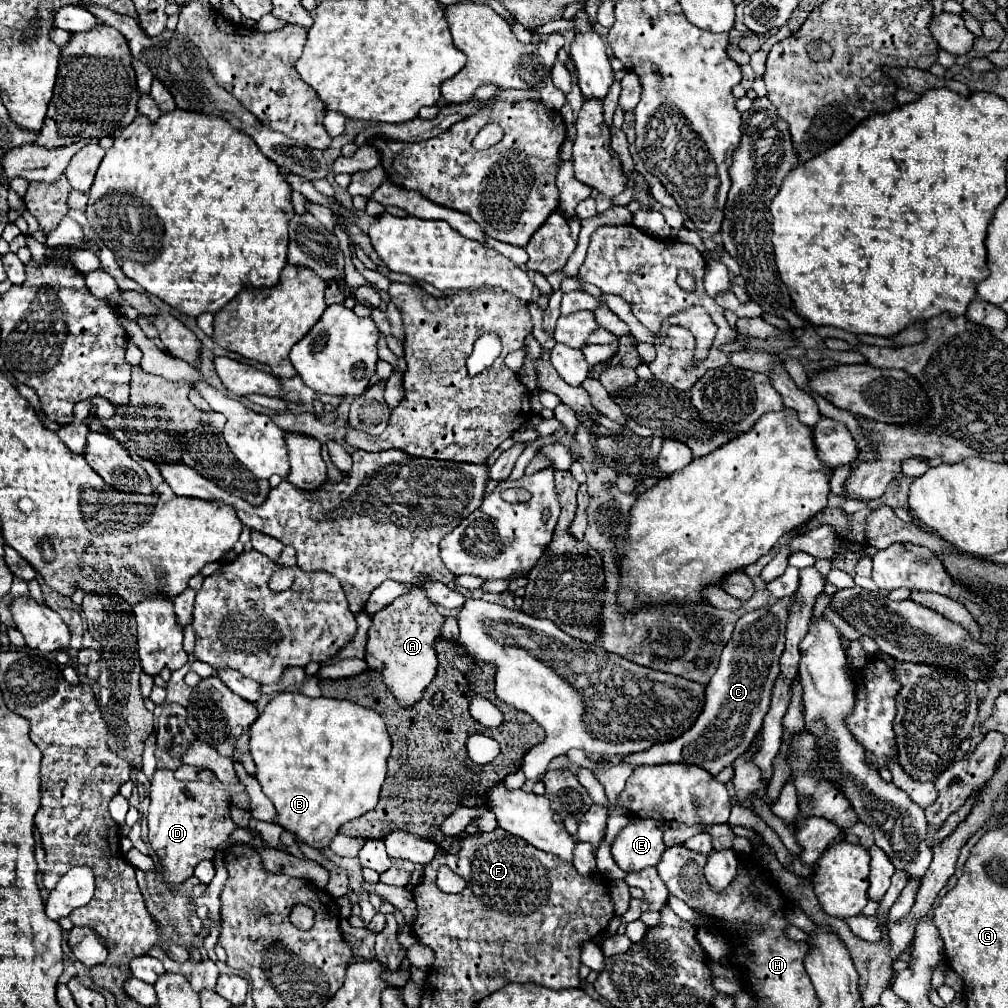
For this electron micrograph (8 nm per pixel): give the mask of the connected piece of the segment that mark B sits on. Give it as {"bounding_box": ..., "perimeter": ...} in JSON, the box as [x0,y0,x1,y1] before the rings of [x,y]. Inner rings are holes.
{"bounding_box":[250,693,390,849],"perimeter":[[[278,693],[262,711],[262,715],[256,719],[256,723],[250,727],[250,755],[256,763],[256,779],[262,785],[262,793],[272,801],[274,809],[276,809],[276,817],[274,823],[280,825],[284,831],[292,833],[296,841],[308,843],[310,847],[316,849],[326,849],[330,847],[330,841],[338,835],[338,831],[342,829],[344,823],[372,811],[380,799],[380,787],[384,783],[386,777],[386,759],[390,755],[390,735],[386,731],[384,721],[380,719],[378,713],[372,713],[370,709],[360,709],[360,705],[352,705],[350,701],[336,701],[336,699],[326,699],[326,697],[318,697],[318,699],[310,699],[304,697],[300,693]]]}

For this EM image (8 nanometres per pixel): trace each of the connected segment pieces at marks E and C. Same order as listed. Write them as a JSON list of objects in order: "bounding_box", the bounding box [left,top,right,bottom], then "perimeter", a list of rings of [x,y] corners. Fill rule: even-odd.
[{"bounding_box":[612,817,666,871],"perimeter":[[[632,817],[612,843],[614,861],[624,871],[642,871],[658,865],[664,851],[666,845],[662,841],[662,823],[640,817]]]},{"bounding_box":[624,597,792,775],"perimeter":[[[784,597],[770,609],[756,609],[736,621],[732,639],[726,643],[720,655],[718,669],[706,687],[704,713],[696,719],[696,725],[678,737],[676,741],[652,745],[646,751],[632,753],[624,759],[634,767],[638,765],[662,765],[662,763],[692,763],[704,767],[708,773],[718,775],[724,767],[732,765],[736,757],[748,749],[756,733],[762,727],[764,715],[770,709],[770,697],[774,681],[780,675],[780,657],[784,653],[784,631],[788,621],[788,603],[792,597]]]}]

